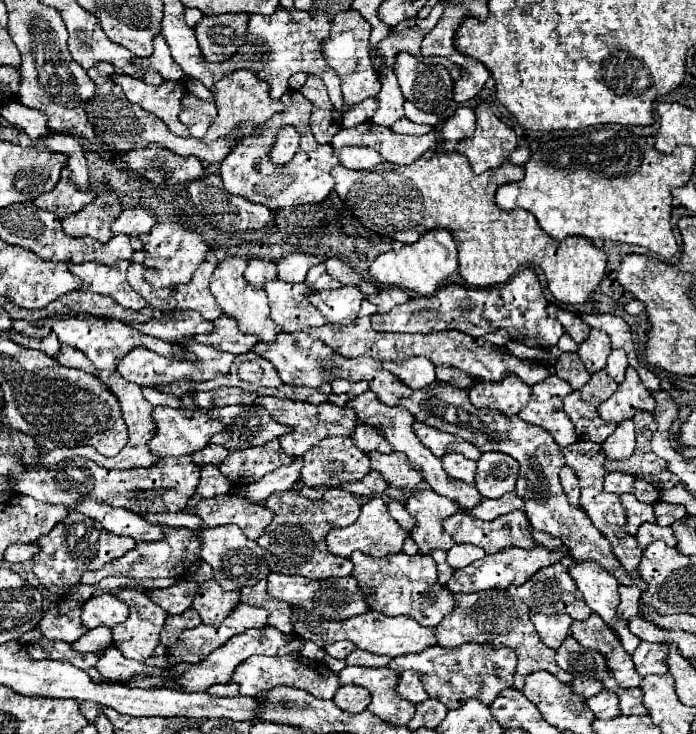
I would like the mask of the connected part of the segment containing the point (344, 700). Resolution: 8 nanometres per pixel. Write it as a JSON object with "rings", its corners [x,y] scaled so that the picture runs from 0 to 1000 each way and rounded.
{"rings":[[[494,933],[480,947],[480,958],[497,971],[520,971],[532,958],[532,944],[514,933]]]}

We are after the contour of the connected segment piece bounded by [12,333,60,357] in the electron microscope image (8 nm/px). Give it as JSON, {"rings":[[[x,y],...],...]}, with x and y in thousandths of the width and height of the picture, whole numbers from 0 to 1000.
{"rings":[[[20,454],[20,467],[32,470],[32,473],[43,473],[43,475],[55,475],[55,478],[63,478],[66,484],[72,486],[80,486],[83,478],[86,478],[86,467],[78,456],[69,456],[69,459],[60,459],[60,462],[46,462],[46,459],[37,459],[37,456],[29,456],[29,454]]]}

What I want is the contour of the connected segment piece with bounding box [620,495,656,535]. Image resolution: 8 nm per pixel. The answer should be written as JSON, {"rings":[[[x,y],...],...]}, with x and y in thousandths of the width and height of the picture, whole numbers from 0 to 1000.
{"rings":[[[891,674],[891,683],[899,693],[899,723],[905,729],[914,729],[917,718],[922,713],[943,713],[943,704],[940,704],[940,688],[934,685],[922,685],[917,683],[911,674]]]}

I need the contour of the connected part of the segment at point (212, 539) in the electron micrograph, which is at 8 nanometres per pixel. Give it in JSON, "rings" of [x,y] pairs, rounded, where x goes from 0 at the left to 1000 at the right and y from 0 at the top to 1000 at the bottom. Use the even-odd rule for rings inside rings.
{"rings":[[[313,715],[302,721],[290,721],[284,726],[287,732],[287,759],[305,770],[307,775],[307,789],[313,797],[325,805],[342,805],[348,800],[362,800],[368,792],[385,786],[385,772],[376,759],[376,748],[371,745],[368,737],[356,734],[342,715]]]}

